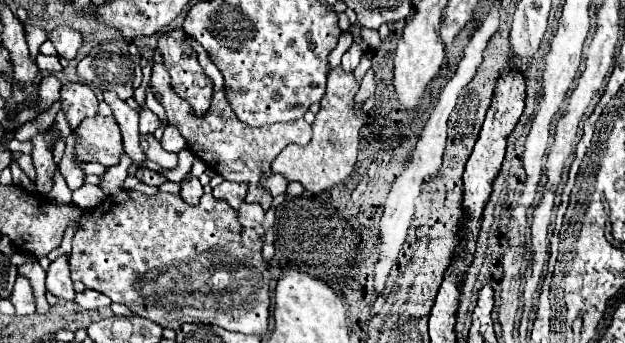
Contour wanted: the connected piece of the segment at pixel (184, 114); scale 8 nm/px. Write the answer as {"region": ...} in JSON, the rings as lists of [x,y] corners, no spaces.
{"region":[[[187,37],[187,43],[195,49],[199,65],[203,67],[203,71],[207,73],[207,77],[211,77],[211,81],[213,81],[213,99],[211,99],[211,105],[209,105],[207,113],[205,113],[203,117],[191,113],[191,107],[189,107],[183,99],[177,101],[177,99],[165,97],[165,89],[163,89],[163,87],[155,87],[155,89],[153,89],[153,95],[155,95],[155,97],[157,97],[157,95],[161,97],[159,101],[161,101],[161,105],[165,107],[167,117],[169,117],[169,111],[171,111],[171,119],[177,121],[177,127],[181,129],[181,135],[187,139],[189,149],[191,149],[191,153],[193,153],[195,157],[199,157],[211,171],[215,171],[217,175],[221,175],[225,181],[245,183],[245,185],[249,187],[249,189],[247,189],[247,195],[245,195],[245,203],[259,203],[263,209],[269,209],[273,197],[271,197],[271,193],[269,193],[267,189],[263,189],[261,181],[271,175],[271,161],[273,161],[287,145],[291,145],[291,143],[295,143],[295,145],[307,145],[307,143],[311,141],[311,125],[309,125],[305,119],[295,119],[295,121],[273,123],[273,125],[265,125],[265,127],[249,127],[249,125],[245,125],[243,121],[239,121],[237,117],[233,119],[233,109],[231,109],[231,105],[229,105],[229,101],[227,101],[227,97],[225,97],[225,81],[223,81],[223,75],[219,73],[219,69],[217,69],[217,67],[213,65],[213,61],[209,59],[207,51],[205,51],[197,41],[193,41],[191,37]]]}

